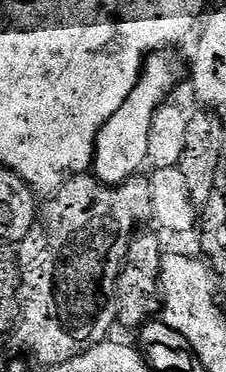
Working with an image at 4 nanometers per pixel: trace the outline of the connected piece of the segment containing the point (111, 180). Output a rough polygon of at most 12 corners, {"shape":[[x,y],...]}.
{"shape":[[168,50],[97,134],[91,171],[126,183],[146,166],[156,112],[181,79]]}

